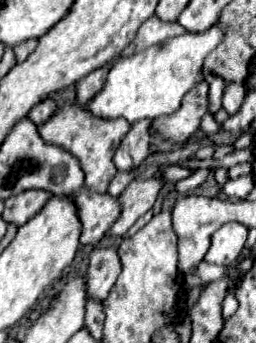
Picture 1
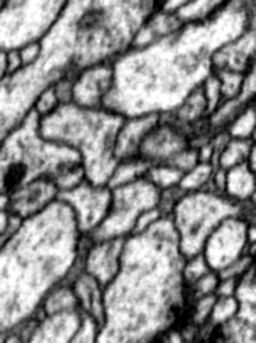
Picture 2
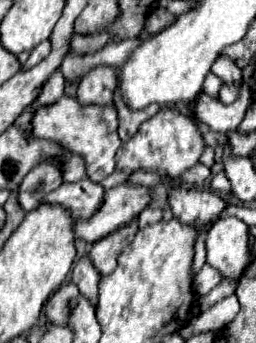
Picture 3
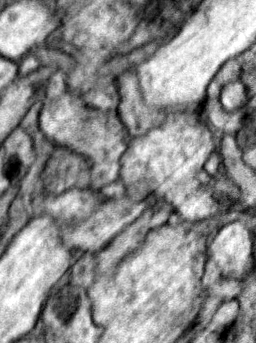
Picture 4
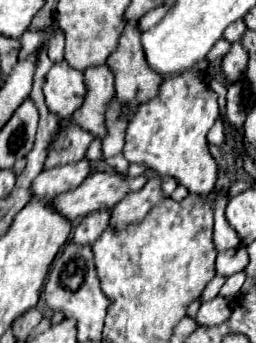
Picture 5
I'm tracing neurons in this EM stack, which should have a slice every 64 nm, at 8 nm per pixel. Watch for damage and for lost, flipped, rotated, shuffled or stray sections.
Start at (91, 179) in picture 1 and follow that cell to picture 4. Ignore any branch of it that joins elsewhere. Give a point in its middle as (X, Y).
(67, 122)

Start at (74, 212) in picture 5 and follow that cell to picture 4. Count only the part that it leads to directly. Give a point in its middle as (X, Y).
(115, 216)

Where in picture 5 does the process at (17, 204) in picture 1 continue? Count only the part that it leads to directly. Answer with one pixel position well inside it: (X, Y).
(71, 146)

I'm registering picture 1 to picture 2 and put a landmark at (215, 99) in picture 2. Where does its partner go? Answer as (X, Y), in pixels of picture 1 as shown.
(216, 100)

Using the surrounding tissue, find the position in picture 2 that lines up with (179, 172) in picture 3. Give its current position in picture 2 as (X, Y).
(180, 171)

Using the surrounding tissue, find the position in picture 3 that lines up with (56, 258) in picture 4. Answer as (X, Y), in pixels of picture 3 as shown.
(56, 251)

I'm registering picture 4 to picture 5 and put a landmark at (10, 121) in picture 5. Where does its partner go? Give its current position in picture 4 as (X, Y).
(4, 144)

